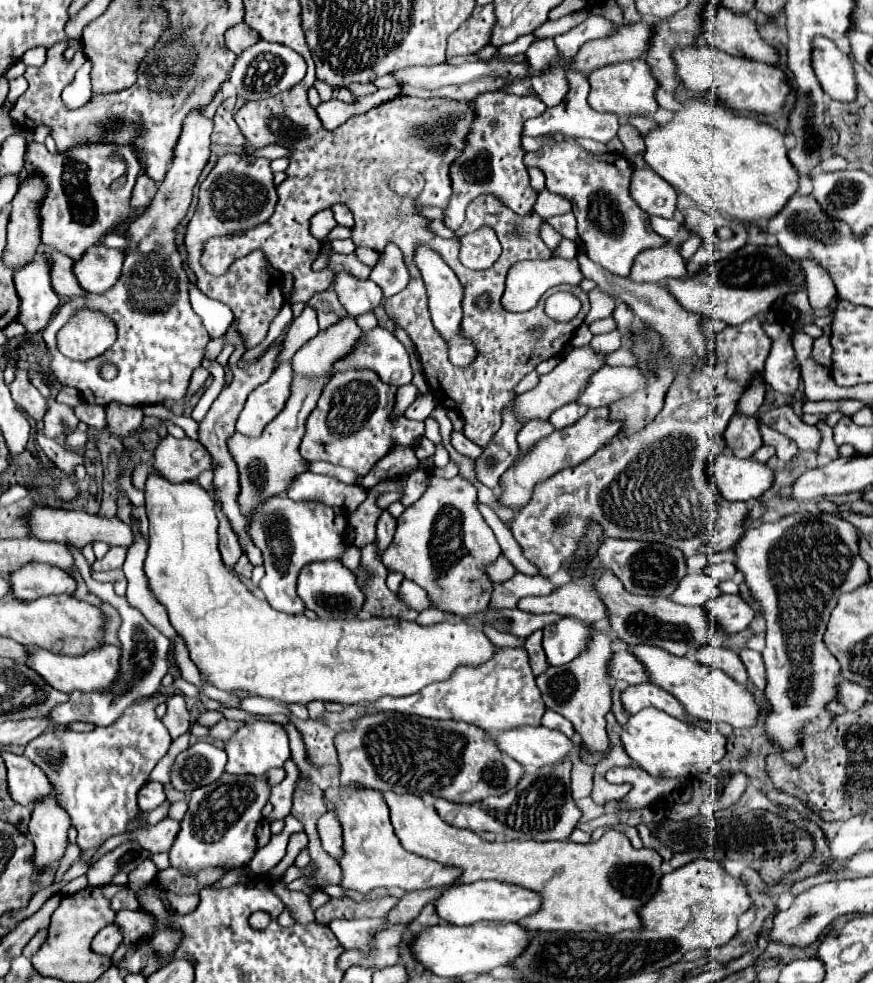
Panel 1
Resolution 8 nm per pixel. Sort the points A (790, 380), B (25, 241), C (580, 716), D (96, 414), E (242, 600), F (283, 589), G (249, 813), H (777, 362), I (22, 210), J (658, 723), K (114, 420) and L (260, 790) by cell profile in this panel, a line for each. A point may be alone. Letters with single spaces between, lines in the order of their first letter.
A H
B I
C
D
E
F
G L
J
K

